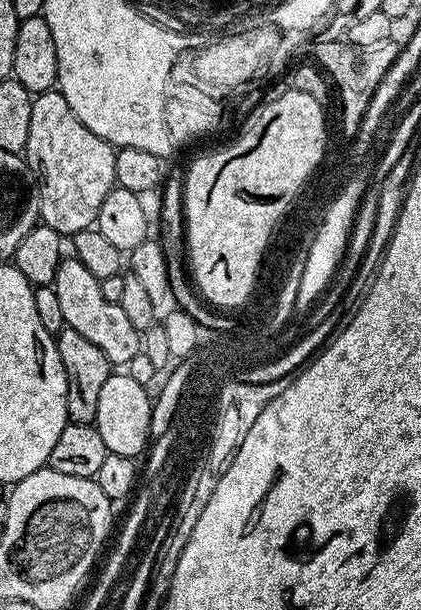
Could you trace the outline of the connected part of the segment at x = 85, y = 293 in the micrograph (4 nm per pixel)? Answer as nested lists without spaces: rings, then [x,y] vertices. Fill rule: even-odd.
[[[69,255],[62,260],[52,283],[55,296],[59,298],[59,307],[68,328],[79,331],[83,339],[95,343],[103,355],[107,355],[110,366],[128,367],[135,355],[142,353],[142,330],[127,320],[120,303],[107,303],[99,292],[99,282],[76,256]]]

